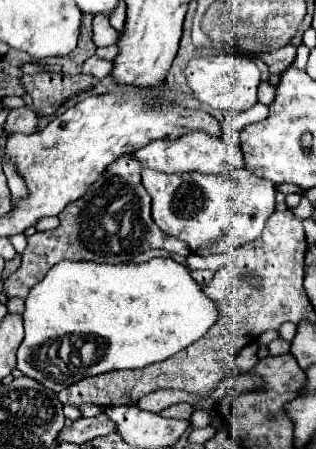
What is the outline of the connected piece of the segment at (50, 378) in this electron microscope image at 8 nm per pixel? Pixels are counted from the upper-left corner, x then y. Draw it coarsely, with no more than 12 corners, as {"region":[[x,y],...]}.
{"region":[[171,258],[63,260],[17,368],[59,392],[163,362],[215,302]]}

